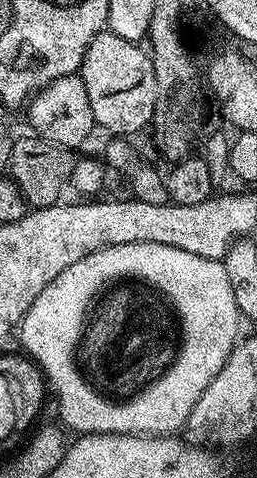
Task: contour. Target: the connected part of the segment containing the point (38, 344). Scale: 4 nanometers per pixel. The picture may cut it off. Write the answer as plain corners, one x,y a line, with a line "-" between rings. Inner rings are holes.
119,244
103,248
92,254
90,258
81,258
75,264
71,264
71,268
59,272
59,276
55,276
55,280
48,282
43,288
43,292
39,292
39,296
35,296
35,304
31,304
31,308
21,319
19,334
21,333
21,342
25,345
24,353
37,363
41,373
45,376
46,383
51,387
52,393
53,390
57,393
57,406
61,409
62,418
60,421
70,431
72,431
71,429
77,430
78,435
173,436
178,433
177,429
189,417
194,417
197,402
203,396
207,384
211,384
211,380
215,380
215,376
219,376
227,356
231,356
239,338
237,320
239,321
239,313
235,295
231,290
230,281
227,280
226,269
221,260
195,256
192,252
183,252
183,248
171,248
167,244
-
135,278
145,281
145,294
141,294
141,286
129,286
129,282
-
149,281
165,282
163,290
173,290
173,299
175,299
173,301
173,334
169,334
169,338
165,338
165,346
161,346
161,334
153,334
153,318
157,318
157,322
161,322
161,318
165,318
165,314
161,314
161,310
153,310
153,306
141,306
141,310
133,310
133,314
129,314
129,298
149,298

